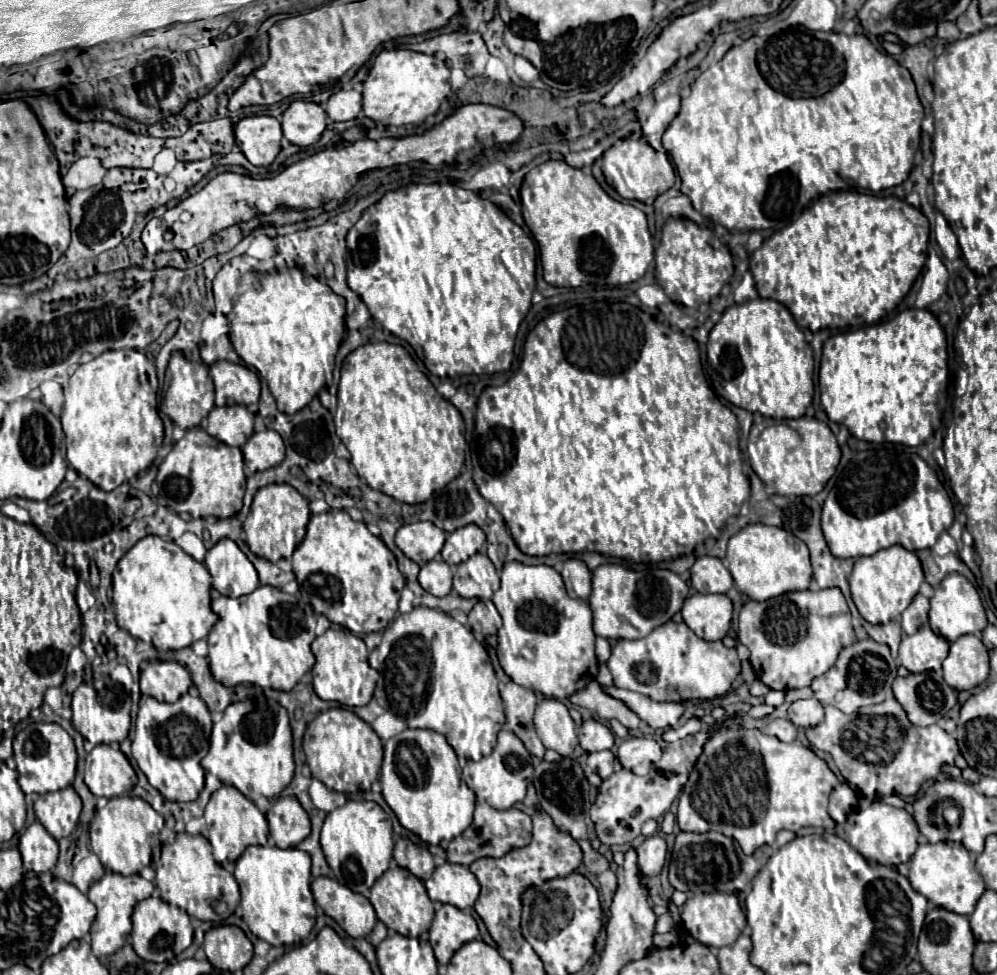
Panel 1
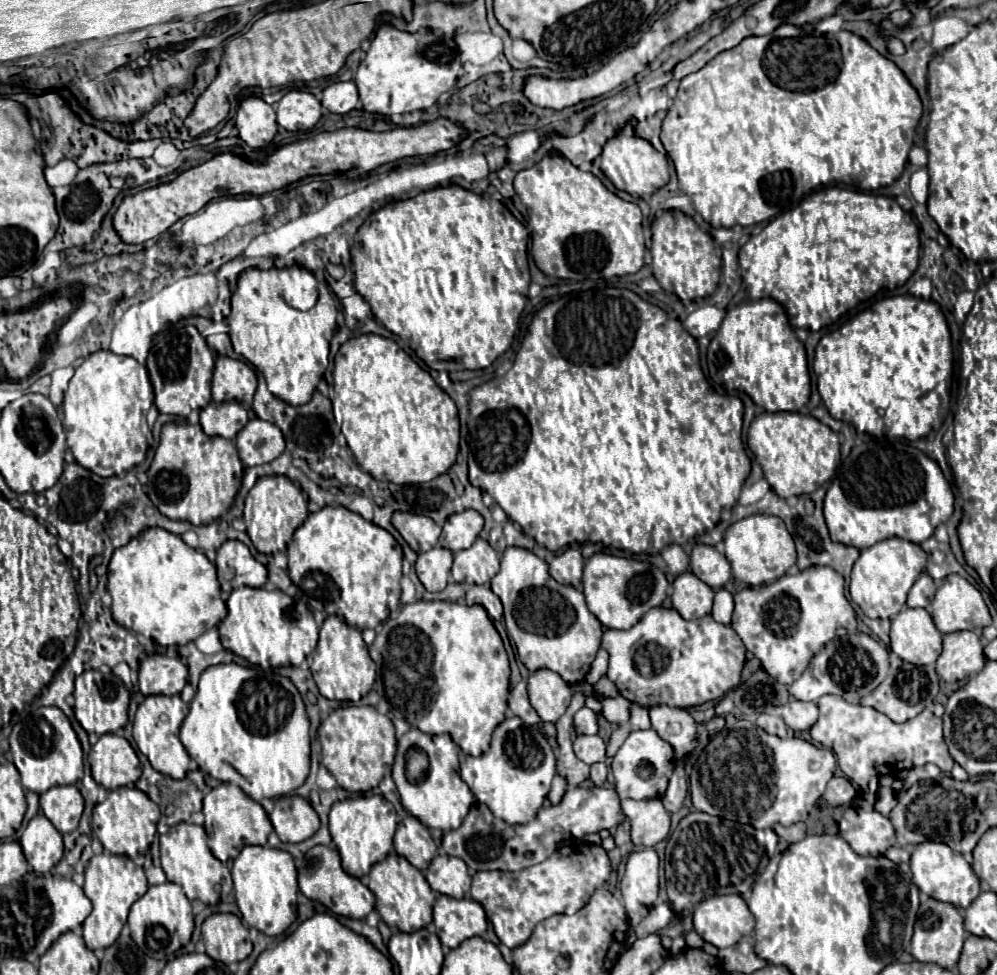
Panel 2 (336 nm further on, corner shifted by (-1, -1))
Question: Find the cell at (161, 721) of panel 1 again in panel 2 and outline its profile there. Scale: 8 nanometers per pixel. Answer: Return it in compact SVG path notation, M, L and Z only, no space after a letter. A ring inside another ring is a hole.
M150 695L142 701L142 705L136 711L134 717L134 741L138 745L138 749L148 757L148 761L152 763L152 767L162 773L168 775L172 779L184 779L186 773L190 771L190 757L178 737L180 733L180 725L188 715L188 703L184 703L180 699L180 695L174 697L166 697L166 695Z

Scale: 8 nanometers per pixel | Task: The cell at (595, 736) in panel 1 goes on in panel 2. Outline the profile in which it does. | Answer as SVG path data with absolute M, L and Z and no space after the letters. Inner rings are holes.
M582 707L574 715L574 729L578 735L596 735L598 733L598 719L596 713L588 707Z

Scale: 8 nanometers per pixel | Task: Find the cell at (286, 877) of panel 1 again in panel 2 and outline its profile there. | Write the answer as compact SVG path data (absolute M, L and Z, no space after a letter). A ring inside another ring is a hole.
M246 845L234 859L232 879L234 879L236 905L242 913L242 921L248 927L254 927L266 935L280 935L296 921L298 873L294 867L294 859L288 851Z

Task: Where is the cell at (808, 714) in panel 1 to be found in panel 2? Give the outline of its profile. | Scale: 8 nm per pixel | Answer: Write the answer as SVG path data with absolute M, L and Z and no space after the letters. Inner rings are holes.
M790 699L780 707L780 717L784 723L794 731L806 731L810 729L818 719L818 705L816 703L804 703L798 699Z

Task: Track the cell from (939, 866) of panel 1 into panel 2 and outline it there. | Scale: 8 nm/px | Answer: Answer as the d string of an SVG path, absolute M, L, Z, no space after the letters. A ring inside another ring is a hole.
M932 841L916 845L910 857L910 867L912 867L914 885L936 901L952 903L958 909L966 909L980 895L980 881L972 871L970 863L960 853L954 853L946 843Z

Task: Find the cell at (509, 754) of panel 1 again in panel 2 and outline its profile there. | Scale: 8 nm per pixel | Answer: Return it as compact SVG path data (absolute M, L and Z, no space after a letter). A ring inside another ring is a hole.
M512 717L494 729L490 749L484 755L466 757L460 775L476 799L488 805L496 817L510 825L528 823L548 795L550 781L556 775L556 757L538 727L528 727L520 717Z

